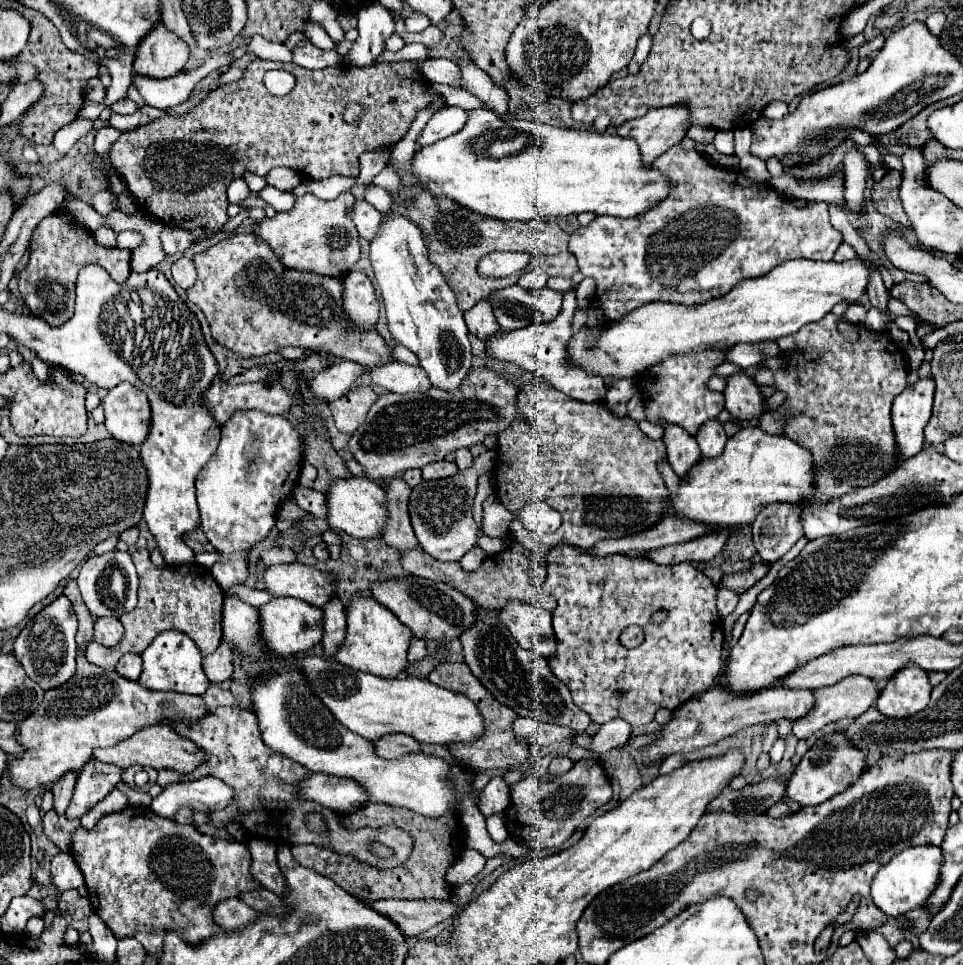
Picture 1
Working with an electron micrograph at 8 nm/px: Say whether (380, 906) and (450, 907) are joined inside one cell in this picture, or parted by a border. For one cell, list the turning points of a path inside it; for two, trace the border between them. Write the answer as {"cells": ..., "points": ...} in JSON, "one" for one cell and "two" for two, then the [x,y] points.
{"cells":"one","points":[[415,911]]}

